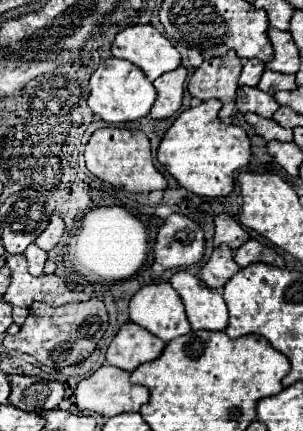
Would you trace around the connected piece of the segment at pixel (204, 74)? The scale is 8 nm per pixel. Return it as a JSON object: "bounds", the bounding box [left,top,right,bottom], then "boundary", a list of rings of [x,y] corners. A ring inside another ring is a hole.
{"bounds":[187,51,241,121],"boundary":[[[227,51],[223,57],[213,57],[205,59],[201,67],[191,75],[187,89],[191,97],[197,97],[201,101],[207,99],[219,99],[223,103],[219,117],[227,121],[231,115],[235,115],[235,93],[237,93],[237,79],[241,73],[241,59],[233,53]]]}

